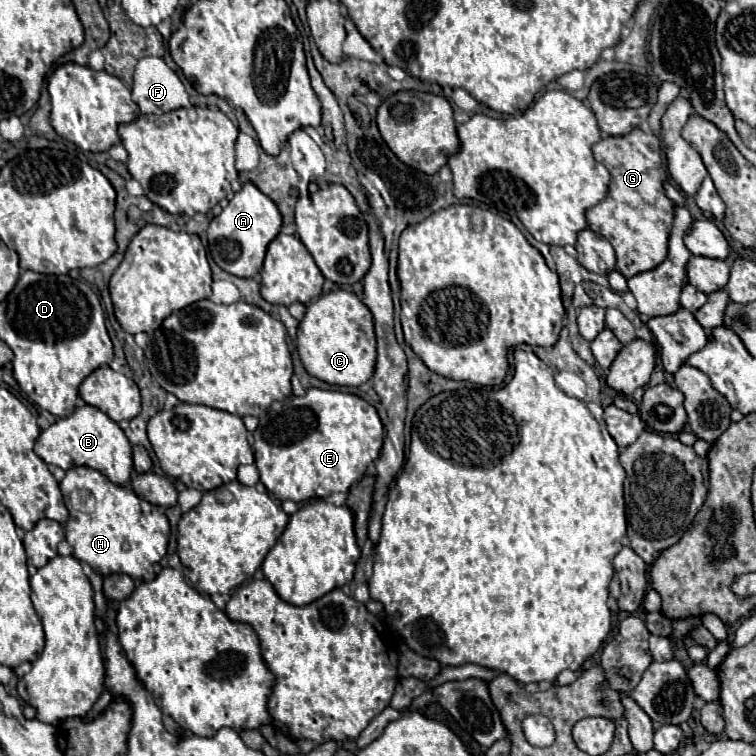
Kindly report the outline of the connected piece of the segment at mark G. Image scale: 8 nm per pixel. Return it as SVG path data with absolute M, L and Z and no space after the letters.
M641 129L623 137L605 137L593 145L593 155L611 173L607 197L587 211L589 229L603 235L617 253L617 271L627 279L655 269L667 257L667 241L673 225L675 205L665 195L661 179L665 177L661 163L659 139Z

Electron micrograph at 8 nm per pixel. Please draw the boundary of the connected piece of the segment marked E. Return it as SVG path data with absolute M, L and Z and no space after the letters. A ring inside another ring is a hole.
M307 389L303 397L287 397L281 403L271 405L253 431L255 465L261 475L261 483L279 501L291 499L303 503L313 498L327 497L335 492L347 493L351 485L363 477L367 465L379 457L383 445L383 423L373 405L365 399L341 391Z

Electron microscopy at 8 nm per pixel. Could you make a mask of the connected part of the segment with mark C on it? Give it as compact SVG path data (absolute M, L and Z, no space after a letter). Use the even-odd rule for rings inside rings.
M335 289L309 303L297 329L297 351L307 373L331 385L359 387L365 383L375 371L375 347L371 311L345 289Z

